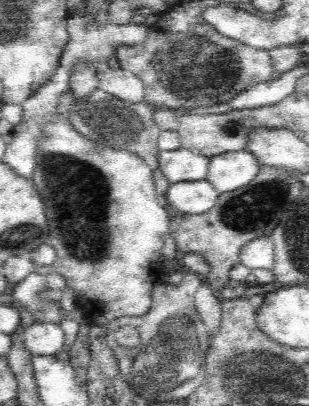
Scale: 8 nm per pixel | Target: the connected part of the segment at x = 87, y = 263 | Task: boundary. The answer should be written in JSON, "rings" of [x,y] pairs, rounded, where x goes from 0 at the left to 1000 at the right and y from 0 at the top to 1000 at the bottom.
{"rings":[[[184,273],[172,276],[168,288],[152,293],[123,325],[120,392],[113,401],[113,429],[107,429],[107,453],[146,502],[146,527],[152,527],[152,552],[159,552],[159,601],[181,616],[181,633],[168,650],[175,670],[197,675],[210,687],[214,704],[230,709],[246,729],[246,749],[265,761],[269,783],[294,800],[346,803],[359,791],[417,778],[463,778],[482,768],[492,741],[492,714],[508,697],[521,695],[531,663],[524,660],[521,613],[531,596],[550,584],[547,539],[550,527],[540,515],[505,490],[495,426],[482,406],[450,384],[405,369],[379,369],[307,355],[285,340],[262,335],[223,293],[197,288]]]}

